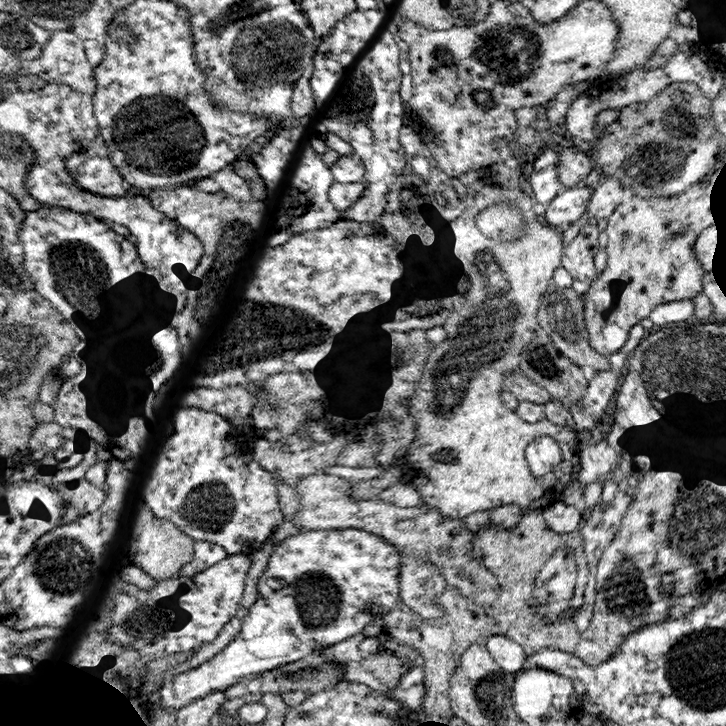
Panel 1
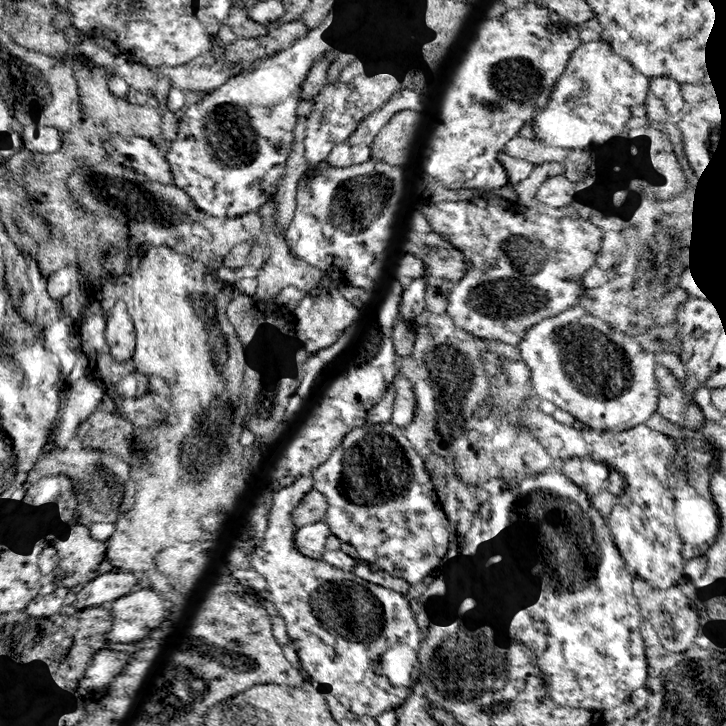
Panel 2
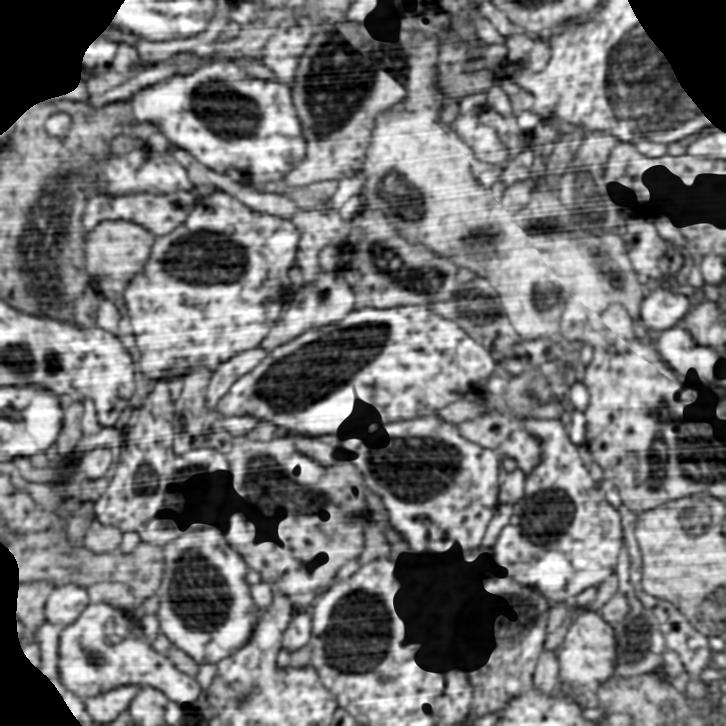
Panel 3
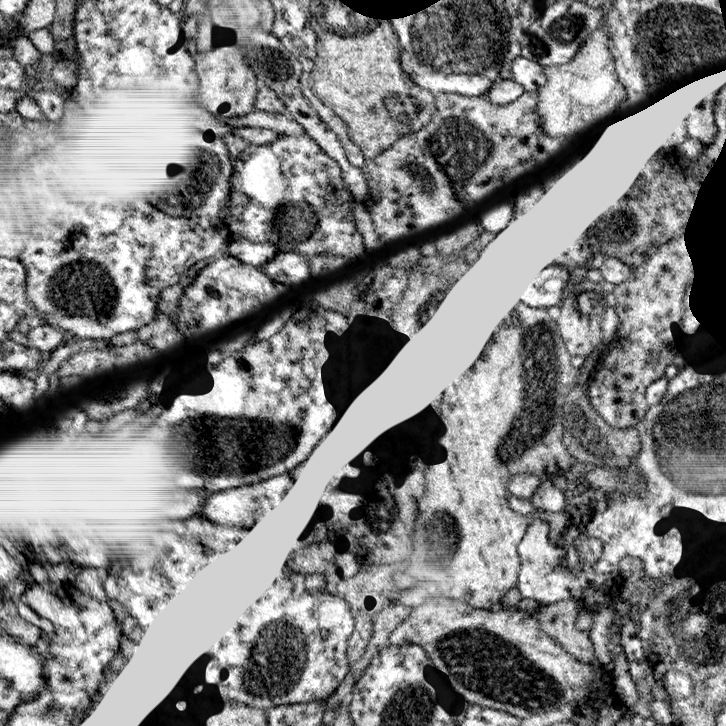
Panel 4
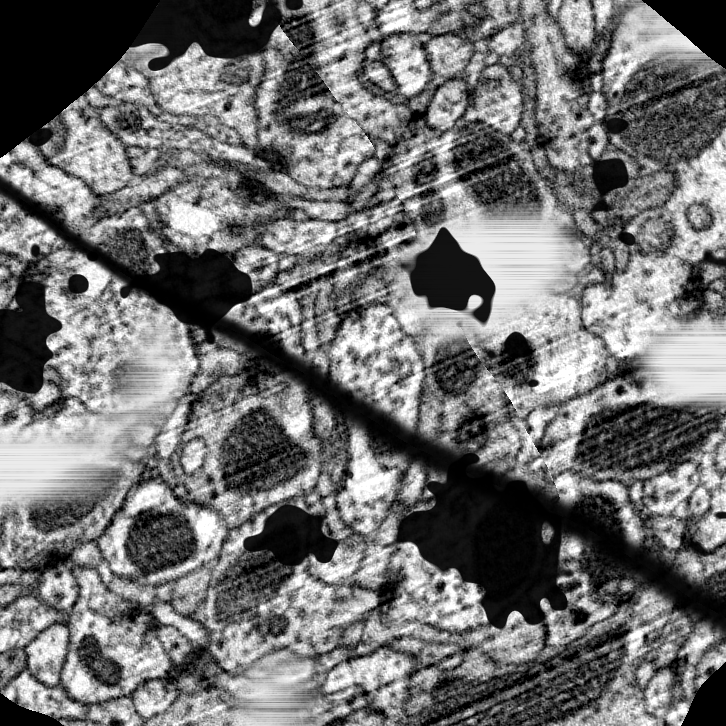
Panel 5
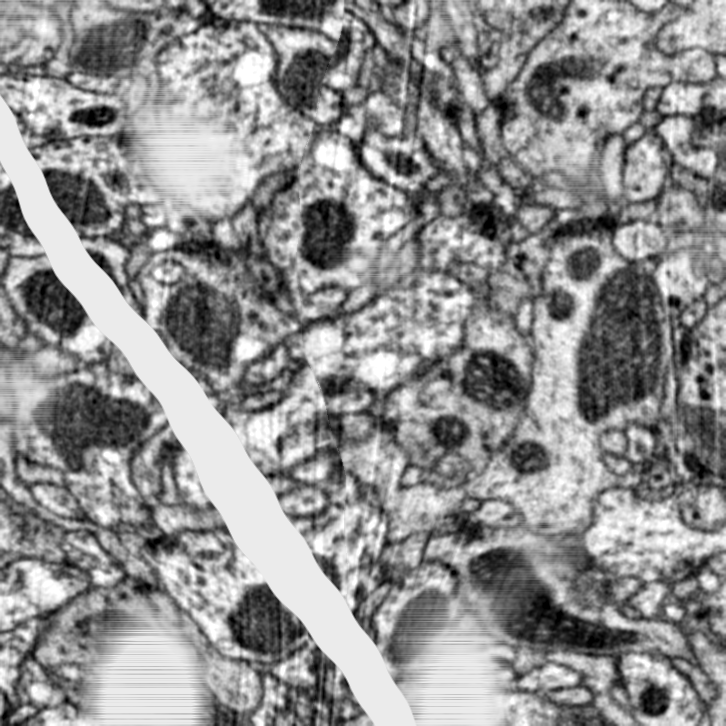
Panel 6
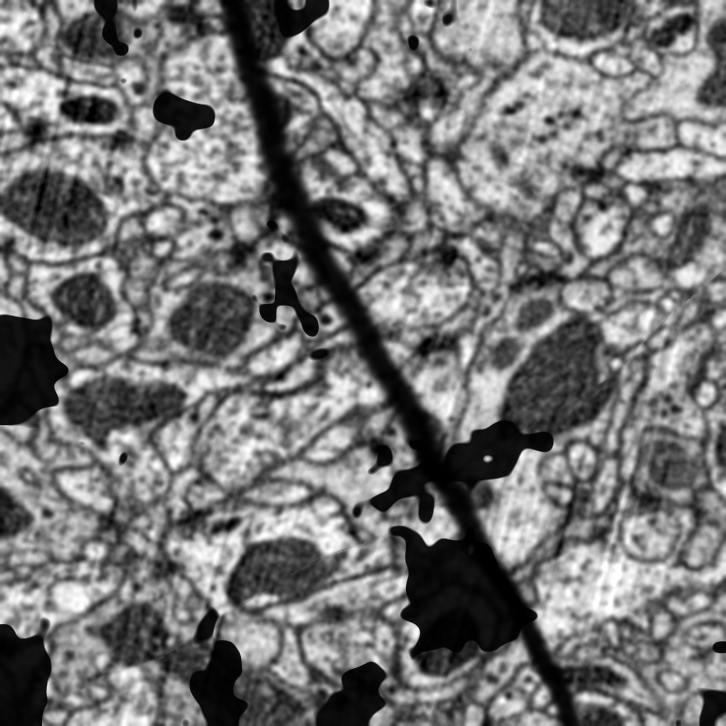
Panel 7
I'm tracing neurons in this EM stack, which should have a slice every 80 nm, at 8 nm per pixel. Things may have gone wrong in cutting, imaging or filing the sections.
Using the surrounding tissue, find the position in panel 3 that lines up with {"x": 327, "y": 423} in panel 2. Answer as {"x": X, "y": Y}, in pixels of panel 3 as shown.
{"x": 393, "y": 401}

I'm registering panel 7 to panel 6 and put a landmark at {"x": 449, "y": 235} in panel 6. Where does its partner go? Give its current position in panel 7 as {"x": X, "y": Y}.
{"x": 402, "y": 287}

